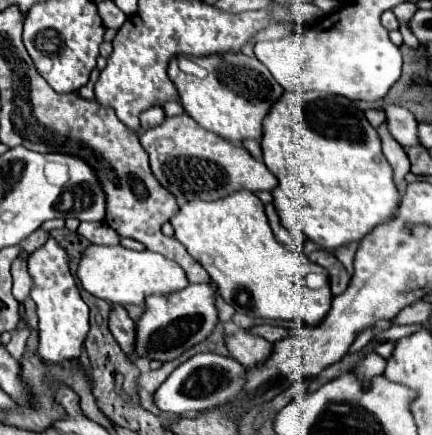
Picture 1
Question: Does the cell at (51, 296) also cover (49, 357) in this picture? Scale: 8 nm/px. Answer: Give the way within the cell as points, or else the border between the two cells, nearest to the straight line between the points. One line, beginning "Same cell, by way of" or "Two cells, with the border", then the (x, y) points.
Same cell, by way of (56, 305), (61, 336)

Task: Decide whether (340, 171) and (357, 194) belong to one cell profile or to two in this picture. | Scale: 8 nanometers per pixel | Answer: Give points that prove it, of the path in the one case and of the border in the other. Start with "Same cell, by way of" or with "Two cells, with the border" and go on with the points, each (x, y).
Same cell, by way of (352, 180)

